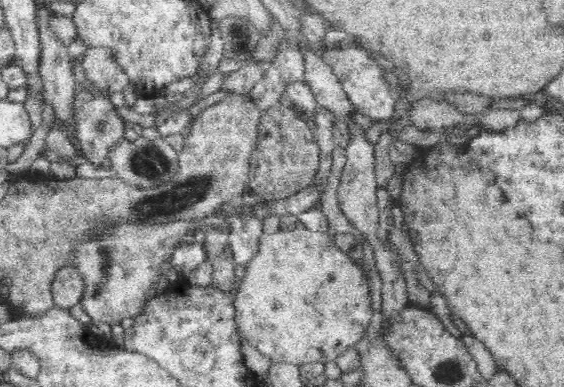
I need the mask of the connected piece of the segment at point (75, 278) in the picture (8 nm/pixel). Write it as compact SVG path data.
M74 265L62 267L52 285L55 307L70 308L80 304L85 288L85 278Z

